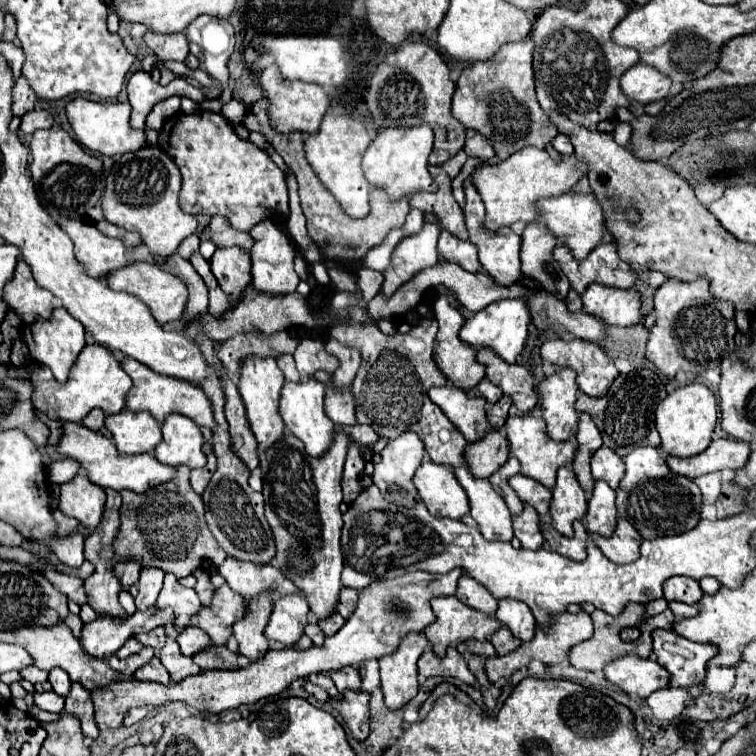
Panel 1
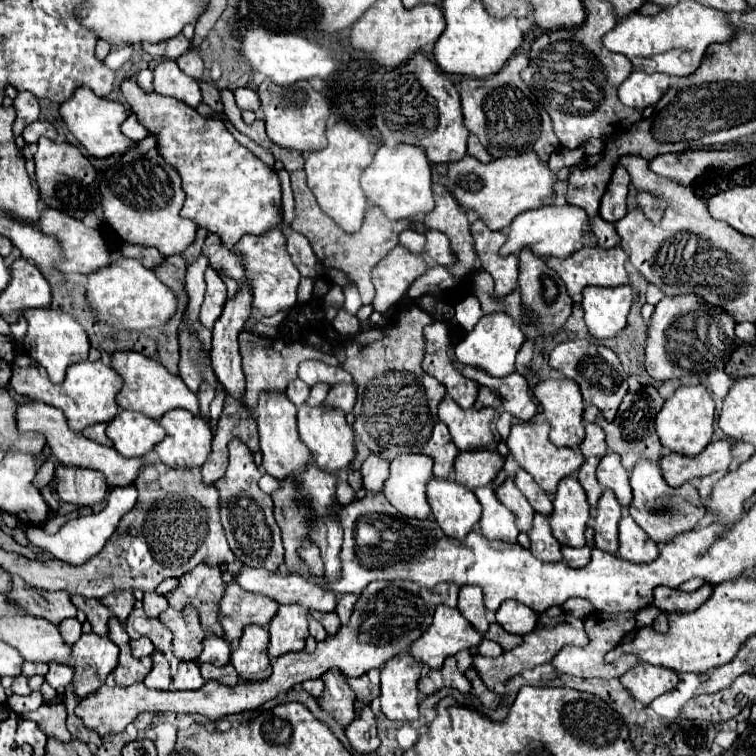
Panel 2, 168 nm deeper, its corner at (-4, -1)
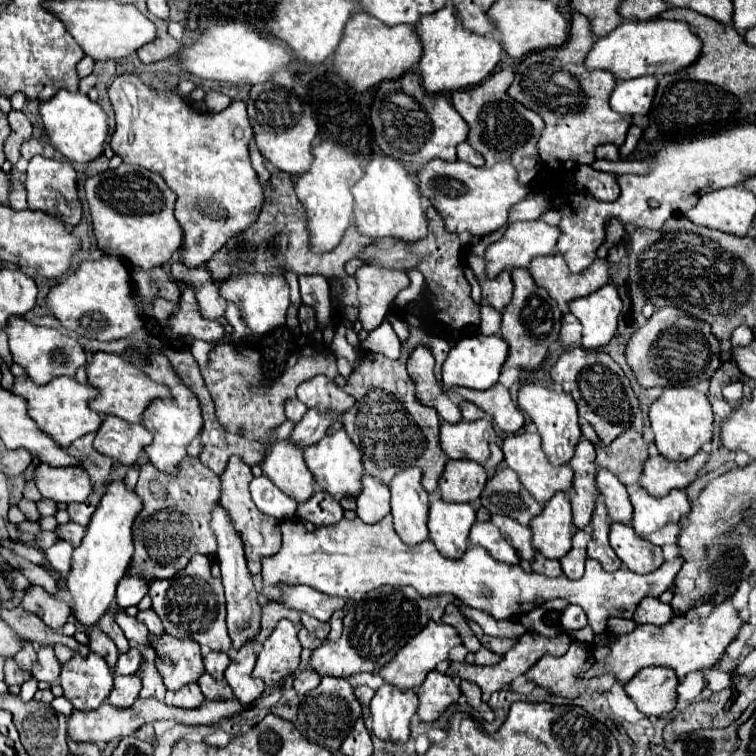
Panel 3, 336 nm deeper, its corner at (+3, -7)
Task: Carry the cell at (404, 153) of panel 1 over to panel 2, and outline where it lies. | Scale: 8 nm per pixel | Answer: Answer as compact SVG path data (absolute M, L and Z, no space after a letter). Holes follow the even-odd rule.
M381 145L373 163L361 175L361 189L365 197L381 207L385 217L391 221L409 219L417 213L431 213L435 207L431 191L431 163L427 161L423 149L413 145Z

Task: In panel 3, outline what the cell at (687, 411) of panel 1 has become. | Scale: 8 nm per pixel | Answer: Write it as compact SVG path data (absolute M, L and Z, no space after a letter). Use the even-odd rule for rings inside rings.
M668 387L650 407L654 445L658 447L660 455L670 461L682 461L696 455L700 447L712 439L712 423L714 415L708 399L694 387Z

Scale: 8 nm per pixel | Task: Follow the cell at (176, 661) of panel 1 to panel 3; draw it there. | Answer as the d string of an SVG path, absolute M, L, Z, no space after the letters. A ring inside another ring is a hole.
M190 683L188 687L182 687L180 691L176 691L176 693L174 693L174 701L172 701L172 703L174 703L176 707L194 709L194 707L198 707L202 701L204 701L202 691L198 689L198 685L196 685L196 683Z

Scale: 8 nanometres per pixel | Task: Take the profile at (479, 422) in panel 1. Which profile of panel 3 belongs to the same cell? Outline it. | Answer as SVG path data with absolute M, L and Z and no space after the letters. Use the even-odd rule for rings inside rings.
M490 419L458 423L442 421L440 443L450 459L470 459L480 463L486 471L494 471L504 459Z

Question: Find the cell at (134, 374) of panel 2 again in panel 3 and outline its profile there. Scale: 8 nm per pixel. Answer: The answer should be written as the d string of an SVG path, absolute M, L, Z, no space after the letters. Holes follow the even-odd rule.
M98 351L94 353L92 363L86 365L88 369L88 383L100 391L96 399L92 399L92 409L100 415L116 415L128 423L142 423L142 413L148 409L152 399L168 399L170 391L162 383L156 383L148 379L138 367L134 367L130 361L122 359L114 353Z

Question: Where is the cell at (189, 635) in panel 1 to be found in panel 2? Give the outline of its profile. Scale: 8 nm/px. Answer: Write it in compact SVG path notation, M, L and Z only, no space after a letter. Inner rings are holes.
M209 635L205 641L203 641L203 653L199 655L199 663L213 663L217 667L223 667L227 665L231 659L231 647L225 643L223 637L215 637L215 635Z

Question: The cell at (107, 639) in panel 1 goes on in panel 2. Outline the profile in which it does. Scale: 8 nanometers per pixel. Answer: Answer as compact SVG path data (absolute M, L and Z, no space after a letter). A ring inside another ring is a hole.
M95 633L81 635L73 645L73 693L83 699L95 693L117 667L119 647L109 637L99 637Z

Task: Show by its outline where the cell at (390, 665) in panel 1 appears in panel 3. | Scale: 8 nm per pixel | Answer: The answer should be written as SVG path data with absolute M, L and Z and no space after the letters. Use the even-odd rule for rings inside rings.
M382 683L370 703L372 733L386 741L406 743L416 707L418 697L414 691L400 691L390 683Z

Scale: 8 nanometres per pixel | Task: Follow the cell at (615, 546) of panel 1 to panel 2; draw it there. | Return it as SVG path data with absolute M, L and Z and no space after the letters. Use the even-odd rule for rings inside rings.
M625 513L619 521L619 557L633 563L649 563L659 557L657 543Z

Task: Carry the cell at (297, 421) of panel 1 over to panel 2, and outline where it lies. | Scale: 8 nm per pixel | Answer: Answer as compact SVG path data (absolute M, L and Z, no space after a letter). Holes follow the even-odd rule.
M299 407L297 411L297 423L299 423L299 437L309 447L311 457L315 459L315 465L327 473L337 473L339 469L345 469L355 459L355 433L345 421L345 413L323 409L323 407Z

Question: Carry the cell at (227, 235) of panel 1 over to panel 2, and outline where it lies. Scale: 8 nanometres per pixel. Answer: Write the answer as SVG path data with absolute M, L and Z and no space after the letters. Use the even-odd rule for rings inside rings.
M207 235L205 243L203 243L203 255L207 255L209 267L213 271L223 271L227 277L239 281L243 279L243 267L241 267L241 257L229 249L223 249L223 245L219 245L219 237L215 235Z

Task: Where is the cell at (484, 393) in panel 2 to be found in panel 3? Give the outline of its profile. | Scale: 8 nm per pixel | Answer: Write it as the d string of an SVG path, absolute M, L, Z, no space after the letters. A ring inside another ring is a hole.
M468 401L460 403L460 411L462 411L464 421L476 421L476 419L484 417L484 411L480 407L476 407L474 403L468 403Z

